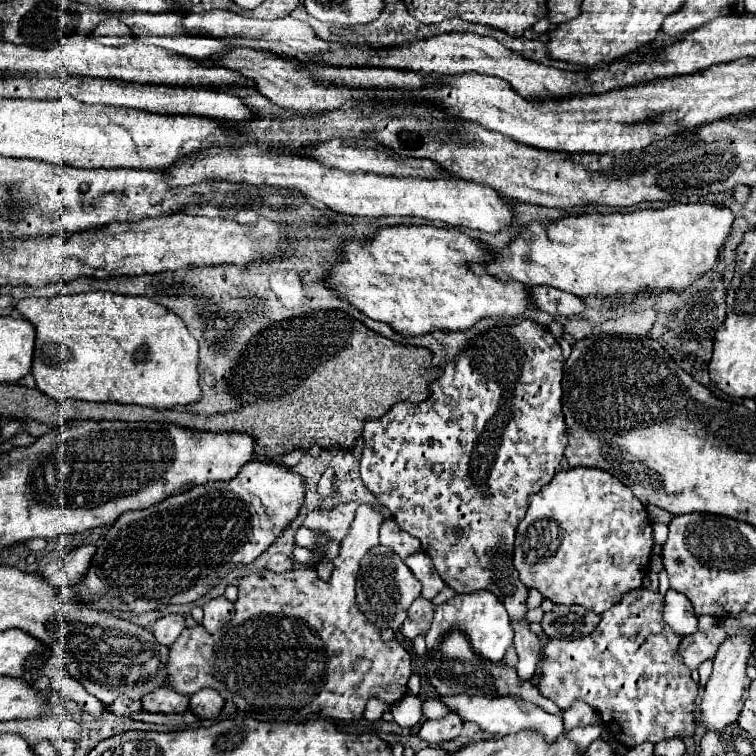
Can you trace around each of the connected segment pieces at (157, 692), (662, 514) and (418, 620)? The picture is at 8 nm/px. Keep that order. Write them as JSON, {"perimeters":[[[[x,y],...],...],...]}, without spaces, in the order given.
{"perimeters":[[[[160,687],[146,693],[142,701],[142,709],[150,713],[184,713],[188,711],[188,695],[178,695],[170,687]]],[[[648,506],[647,511],[650,515],[650,520],[653,521],[653,523],[668,524],[674,518],[674,515],[656,506]]],[[[418,597],[408,609],[408,617],[402,625],[402,635],[410,641],[418,635],[424,635],[430,629],[432,615],[434,615],[434,605],[430,601]]]]}

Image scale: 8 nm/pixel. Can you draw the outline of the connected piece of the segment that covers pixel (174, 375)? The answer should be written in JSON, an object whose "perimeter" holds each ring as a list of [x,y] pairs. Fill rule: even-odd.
{"perimeter":[[[90,291],[90,293],[78,293],[78,295],[58,295],[50,299],[22,299],[16,303],[16,311],[22,319],[30,321],[36,329],[36,347],[34,347],[34,363],[32,363],[32,375],[36,377],[36,387],[58,401],[74,399],[74,401],[116,401],[116,403],[128,403],[128,405],[142,405],[142,407],[154,407],[154,409],[170,409],[176,405],[188,405],[200,399],[200,387],[198,387],[198,341],[186,331],[184,321],[168,311],[164,305],[148,299],[148,297],[126,297],[116,293],[102,293],[102,291]]]}

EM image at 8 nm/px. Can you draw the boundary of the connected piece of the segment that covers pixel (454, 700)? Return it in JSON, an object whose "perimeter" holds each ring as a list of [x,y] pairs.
{"perimeter":[[[444,695],[440,697],[440,701],[454,713],[458,713],[464,721],[472,721],[476,725],[480,725],[480,729],[492,733],[492,735],[510,735],[510,733],[518,733],[520,729],[536,729],[538,733],[542,733],[546,737],[546,741],[554,741],[560,737],[560,733],[566,733],[562,727],[562,721],[558,719],[558,715],[550,715],[546,713],[542,707],[528,703],[524,699],[512,699],[510,695],[502,695],[502,697],[484,697],[484,695]]]}

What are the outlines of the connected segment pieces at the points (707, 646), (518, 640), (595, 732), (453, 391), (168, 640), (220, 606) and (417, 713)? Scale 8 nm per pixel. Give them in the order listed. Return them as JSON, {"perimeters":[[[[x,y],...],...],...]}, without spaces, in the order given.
{"perimeters":[[[[720,625],[712,627],[708,633],[696,631],[694,635],[686,635],[682,639],[682,651],[680,651],[682,661],[690,669],[696,669],[702,661],[712,659],[716,655],[716,651],[724,639],[726,639],[726,631]]],[[[510,621],[514,629],[514,647],[518,653],[518,677],[520,681],[530,681],[536,673],[536,665],[540,661],[540,641],[530,631],[530,623],[526,621]]],[[[598,723],[598,725],[591,725],[588,727],[578,727],[578,729],[572,729],[570,733],[566,733],[566,735],[570,735],[570,739],[576,743],[576,745],[580,745],[580,749],[586,749],[594,739],[599,739],[600,735],[605,731],[605,727],[602,723]]],[[[524,319],[518,325],[492,327],[492,329],[476,335],[474,339],[470,339],[466,349],[462,349],[462,351],[464,353],[458,353],[454,357],[454,361],[450,361],[444,367],[444,375],[440,379],[436,379],[434,383],[430,383],[430,389],[428,389],[430,395],[426,401],[422,401],[422,403],[396,403],[382,419],[366,421],[366,425],[362,429],[364,449],[362,449],[362,459],[360,459],[360,475],[366,483],[366,487],[372,491],[372,495],[378,499],[378,503],[388,509],[388,513],[398,523],[398,527],[408,531],[412,537],[420,539],[422,551],[432,557],[434,569],[438,571],[438,575],[442,577],[442,581],[446,585],[450,585],[456,593],[490,591],[504,603],[504,607],[512,619],[524,619],[524,615],[528,611],[526,609],[528,589],[520,583],[518,571],[514,571],[510,555],[514,551],[516,525],[522,521],[522,515],[526,515],[528,497],[532,493],[538,493],[546,483],[550,483],[550,479],[554,477],[554,473],[562,461],[562,455],[564,455],[564,449],[568,443],[566,423],[562,423],[562,407],[560,407],[560,397],[562,397],[560,381],[562,381],[564,357],[562,357],[560,345],[552,337],[552,333],[544,325],[538,325],[536,321],[530,321],[530,319]]],[[[172,613],[172,615],[158,619],[152,627],[152,633],[158,643],[168,647],[176,641],[176,637],[182,633],[182,629],[184,629],[184,617],[180,613]]],[[[216,597],[210,599],[202,609],[204,609],[204,621],[202,625],[206,627],[206,631],[214,633],[220,631],[224,627],[224,623],[230,619],[232,615],[232,601],[228,601],[226,597]]],[[[406,695],[396,705],[392,705],[392,715],[400,727],[416,727],[420,723],[420,719],[424,717],[420,697],[418,695]]]]}

